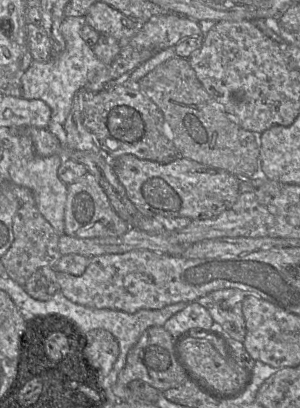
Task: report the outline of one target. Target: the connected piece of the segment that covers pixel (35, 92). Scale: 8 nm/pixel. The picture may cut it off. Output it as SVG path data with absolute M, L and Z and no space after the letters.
M65 17L62 21L60 31L65 39L66 47L59 53L53 55L46 62L32 61L30 67L20 77L20 95L25 99L40 99L44 101L51 109L51 118L47 130L58 138L60 143L66 147L67 134L65 122L71 111L72 103L76 92L83 87L107 65L102 63L95 55L93 48L90 47L81 37L81 30L86 24L84 17Z

